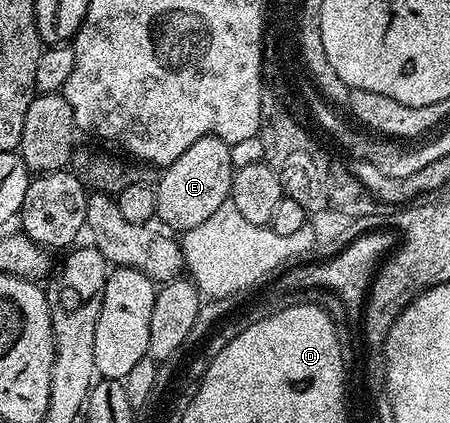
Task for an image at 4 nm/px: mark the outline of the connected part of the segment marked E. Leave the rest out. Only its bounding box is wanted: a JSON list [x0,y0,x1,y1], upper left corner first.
[155,135,233,233]

